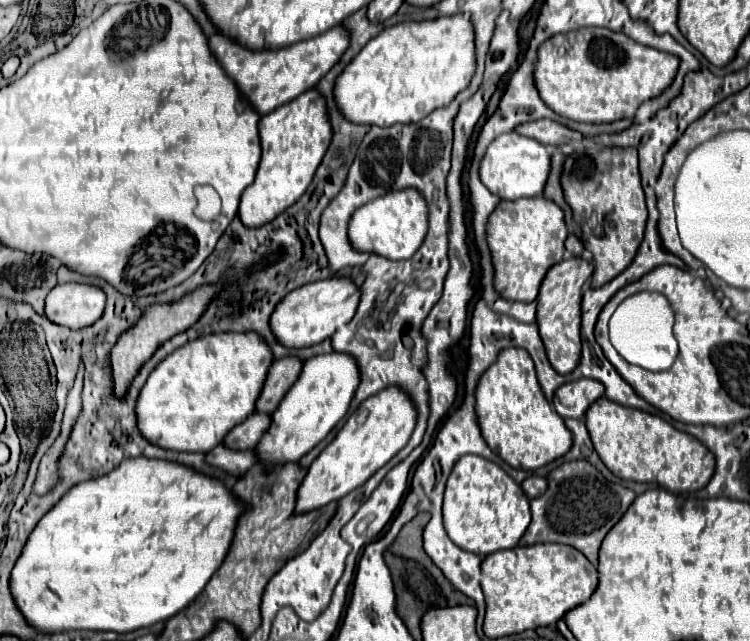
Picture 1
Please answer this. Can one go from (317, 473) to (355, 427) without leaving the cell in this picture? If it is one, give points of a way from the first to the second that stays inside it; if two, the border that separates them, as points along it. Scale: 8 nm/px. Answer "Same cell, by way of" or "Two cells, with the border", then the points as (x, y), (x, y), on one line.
Same cell, by way of (319, 464), (332, 465)

